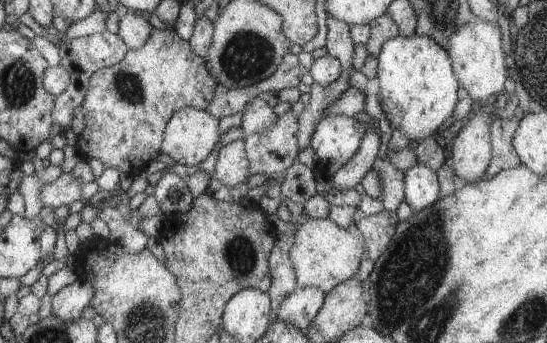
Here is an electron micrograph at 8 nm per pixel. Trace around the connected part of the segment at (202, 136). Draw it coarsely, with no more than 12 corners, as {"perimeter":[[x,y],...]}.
{"perimeter":[[187,107],[169,119],[163,153],[199,165],[219,143],[219,121]]}

